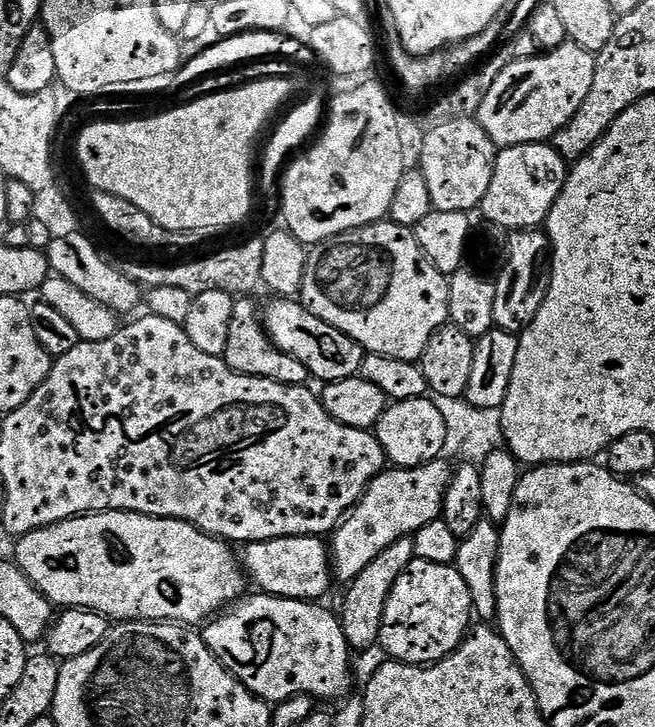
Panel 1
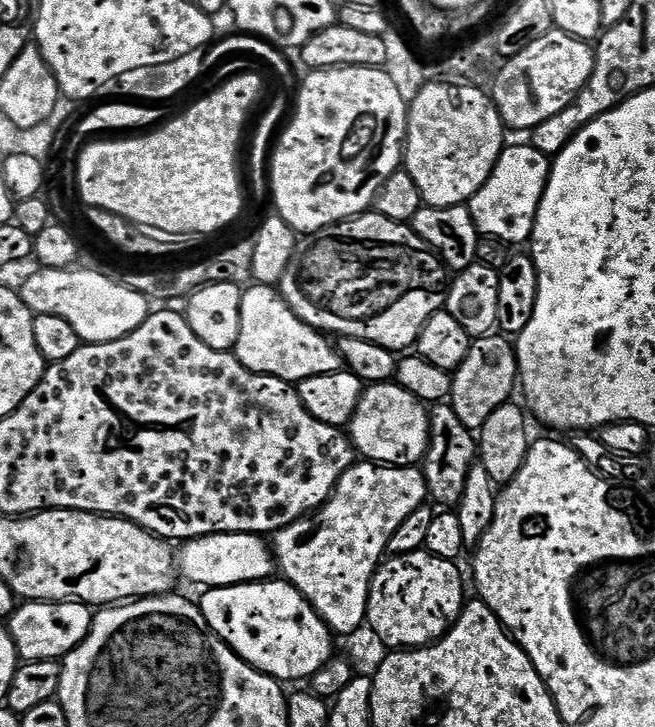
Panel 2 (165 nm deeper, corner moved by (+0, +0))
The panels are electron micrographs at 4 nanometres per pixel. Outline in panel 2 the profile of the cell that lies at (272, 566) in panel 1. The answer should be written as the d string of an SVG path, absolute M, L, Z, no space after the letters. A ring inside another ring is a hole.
M223 532L186 540L178 548L178 572L201 589L225 588L267 580L277 571L273 549L263 535L250 532Z

